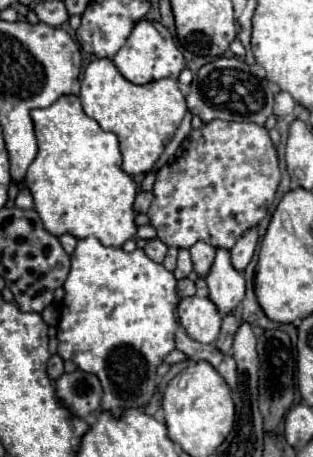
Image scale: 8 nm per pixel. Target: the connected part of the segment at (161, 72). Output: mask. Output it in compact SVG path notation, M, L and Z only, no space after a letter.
M140 20L112 62L116 64L120 74L132 84L148 84L160 78L178 78L180 70L184 68L183 53L174 44L170 30L154 20Z

